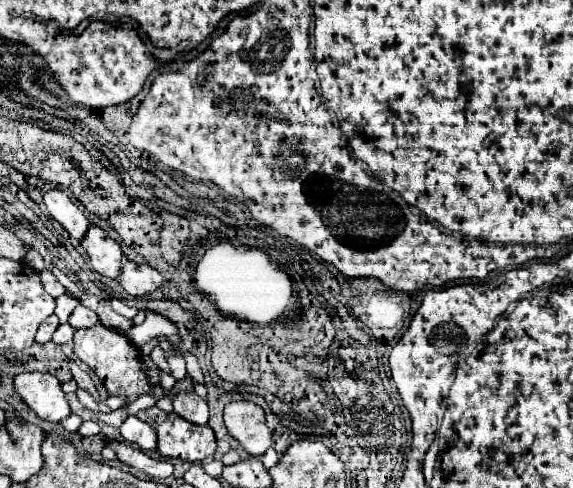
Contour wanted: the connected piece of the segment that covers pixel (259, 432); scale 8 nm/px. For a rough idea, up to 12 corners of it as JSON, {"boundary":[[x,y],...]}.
{"boundary":[[229,402],[225,426],[251,456],[271,446],[265,412]]}

